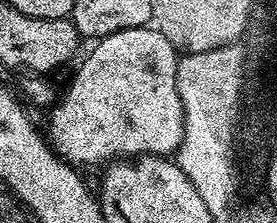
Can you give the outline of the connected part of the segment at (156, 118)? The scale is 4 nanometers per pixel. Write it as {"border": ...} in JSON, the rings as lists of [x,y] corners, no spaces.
{"border":[[[136,26],[120,30],[100,39],[69,82],[65,95],[52,103],[49,114],[47,141],[63,161],[74,168],[104,167],[110,160],[124,160],[138,156],[176,155],[184,140],[186,115],[176,86],[176,68],[179,59],[177,47],[156,28]]]}

